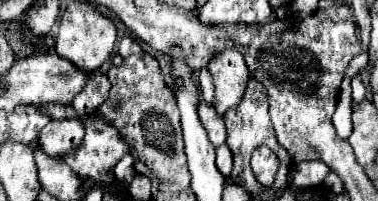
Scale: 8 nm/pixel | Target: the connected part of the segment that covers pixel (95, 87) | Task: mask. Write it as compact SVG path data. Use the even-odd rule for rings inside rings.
M93 71L89 75L89 81L85 85L85 89L77 95L77 99L73 99L73 107L77 109L77 113L81 117L85 115L91 115L97 111L97 107L109 97L109 89L111 89L111 83L109 79L105 77L105 73L101 71Z

